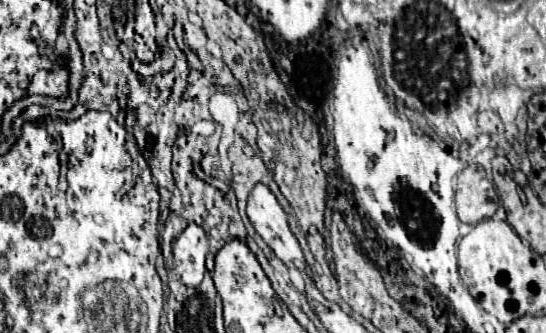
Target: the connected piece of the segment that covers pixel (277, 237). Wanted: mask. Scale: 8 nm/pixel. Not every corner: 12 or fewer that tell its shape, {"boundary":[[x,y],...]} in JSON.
{"boundary":[[251,190],[247,216],[287,266],[305,264],[301,246],[275,194]]}

